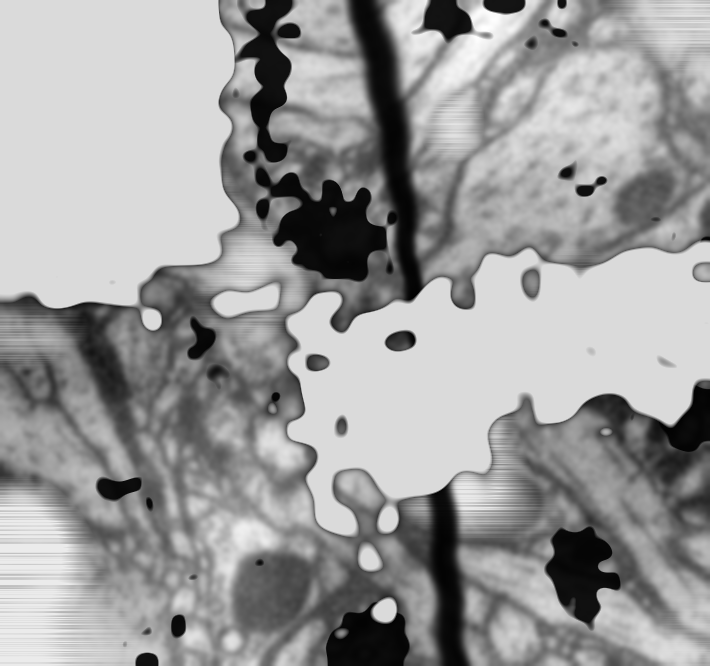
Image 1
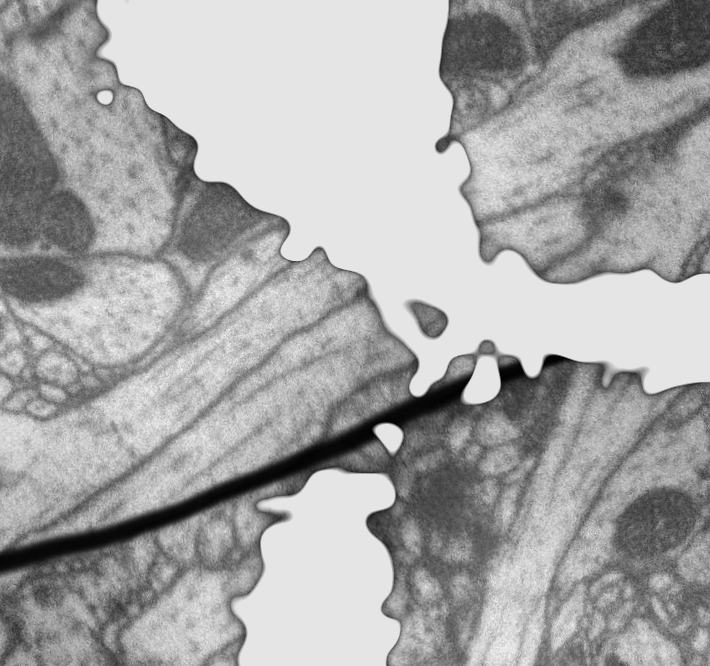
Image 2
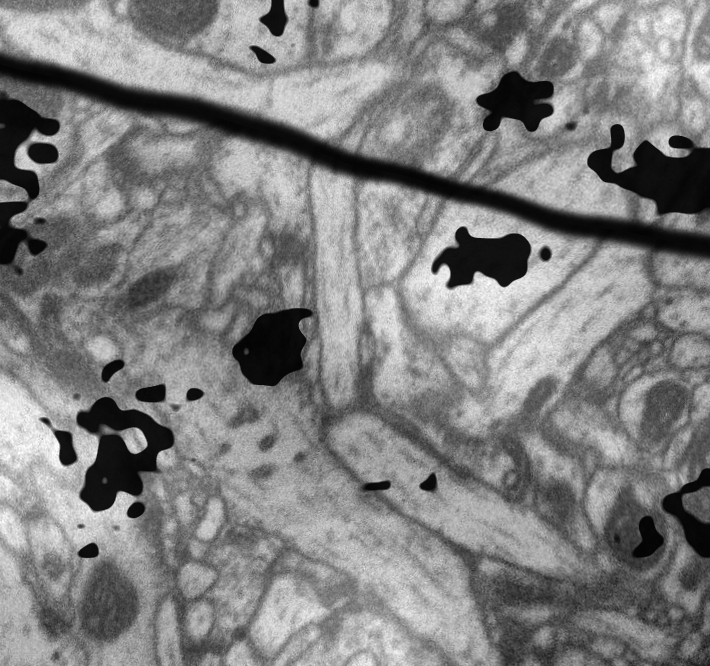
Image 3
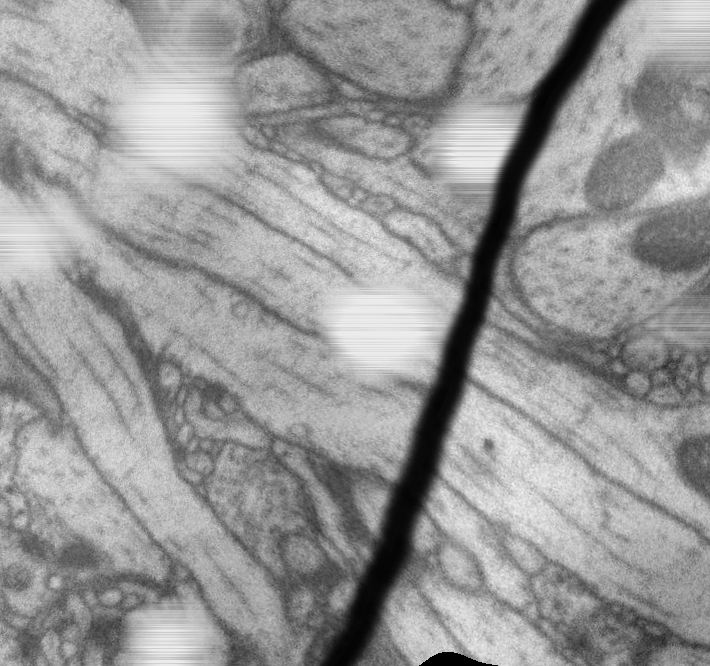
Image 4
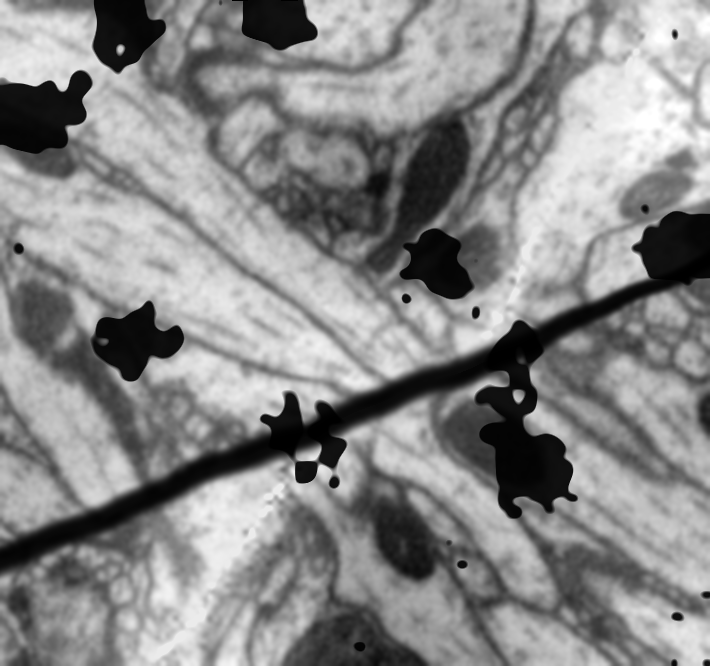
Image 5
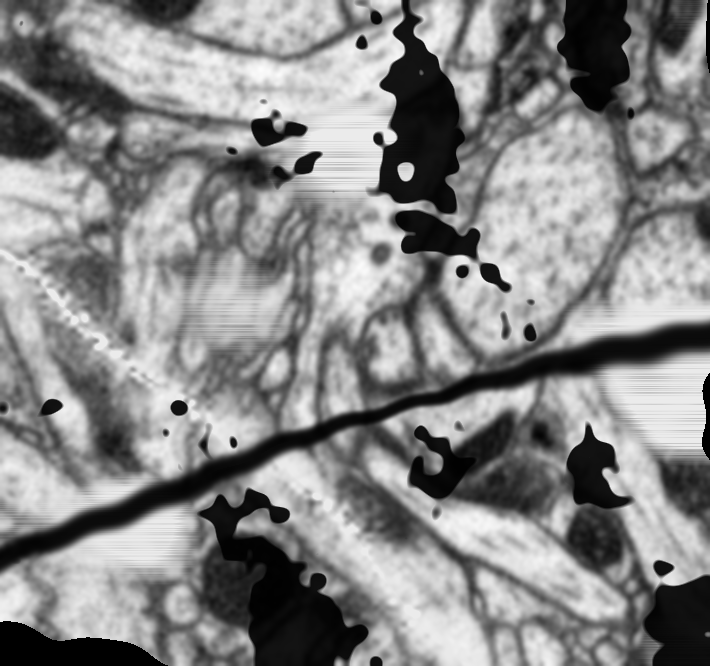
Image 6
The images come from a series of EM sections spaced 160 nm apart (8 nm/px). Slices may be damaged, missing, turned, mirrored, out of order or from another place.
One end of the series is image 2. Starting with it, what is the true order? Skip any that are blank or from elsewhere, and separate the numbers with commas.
2, 4, 5, 1, 6, 3

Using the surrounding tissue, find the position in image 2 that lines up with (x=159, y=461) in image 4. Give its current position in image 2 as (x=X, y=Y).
(x=572, y=445)

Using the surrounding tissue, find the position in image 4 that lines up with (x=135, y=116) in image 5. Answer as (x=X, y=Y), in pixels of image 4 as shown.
(x=123, y=85)

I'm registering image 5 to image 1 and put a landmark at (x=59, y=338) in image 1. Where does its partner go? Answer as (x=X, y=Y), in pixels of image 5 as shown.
(x=52, y=397)

